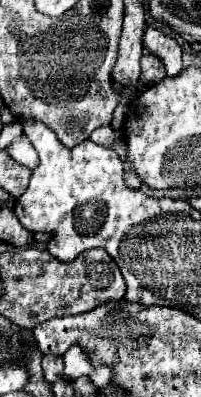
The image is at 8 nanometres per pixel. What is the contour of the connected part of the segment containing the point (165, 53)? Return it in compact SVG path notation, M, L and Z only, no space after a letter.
M147 27L145 35L143 35L143 47L149 49L149 53L153 53L155 57L159 57L163 61L167 75L179 75L181 73L183 51L175 39L171 39L169 35L161 33L155 27Z

